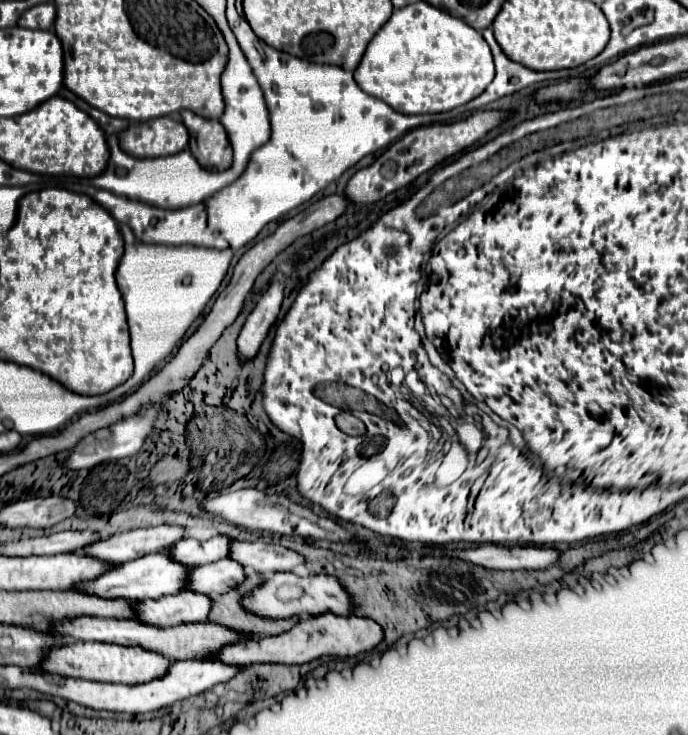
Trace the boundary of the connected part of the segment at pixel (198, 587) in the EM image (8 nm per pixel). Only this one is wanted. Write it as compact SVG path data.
M224 558L220 562L190 570L190 582L186 588L214 596L214 594L226 594L234 590L244 580L246 580L244 566L240 566L232 558Z

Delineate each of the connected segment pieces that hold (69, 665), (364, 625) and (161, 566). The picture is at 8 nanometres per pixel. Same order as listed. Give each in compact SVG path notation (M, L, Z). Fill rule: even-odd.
M66 640L64 646L52 650L44 662L42 668L50 674L60 674L68 678L86 678L96 682L120 682L120 684L142 684L152 682L156 678L164 678L164 674L170 668L168 658L144 650L140 646L116 646L116 644L104 644L104 642L80 642L80 640Z
M320 614L320 616L308 616L306 620L300 620L292 630L278 634L278 636L264 636L256 640L238 642L232 646L226 646L220 650L218 660L226 664L254 664L254 662L280 662L280 664L304 664L312 662L320 656L338 656L348 658L356 656L360 652L372 650L378 646L384 638L382 628L366 616L340 616L340 614Z
M156 552L142 558L136 558L132 562L124 562L104 576L100 576L94 582L80 584L78 590L86 594L96 594L102 598L130 598L130 600L148 600L148 598L160 598L166 594L178 594L184 588L184 582L188 582L188 566L176 562L168 552Z

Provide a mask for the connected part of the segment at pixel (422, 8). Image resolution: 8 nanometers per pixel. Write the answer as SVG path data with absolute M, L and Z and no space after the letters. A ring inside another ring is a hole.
M428 2L396 8L368 44L354 72L358 86L402 114L434 114L462 106L484 92L494 80L490 46L462 18L450 16Z

